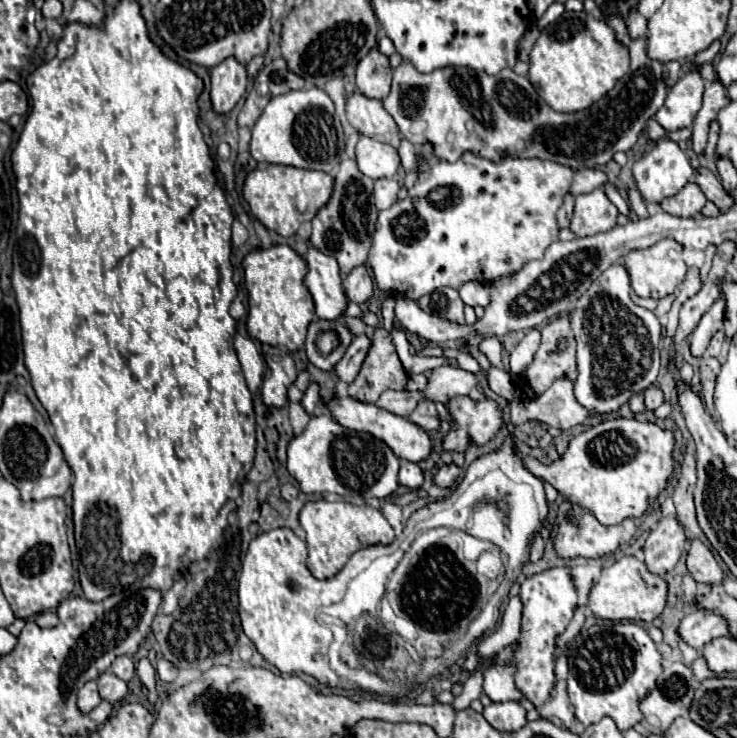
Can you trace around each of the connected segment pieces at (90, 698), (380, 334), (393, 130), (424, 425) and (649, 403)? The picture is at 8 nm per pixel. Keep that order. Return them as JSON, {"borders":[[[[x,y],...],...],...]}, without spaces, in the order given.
{"borders":[[[[87,681],[81,689],[79,689],[79,695],[77,695],[77,705],[81,707],[83,713],[89,713],[95,705],[101,703],[101,697],[97,693],[97,683],[95,681]]],[[[375,327],[371,347],[361,365],[361,371],[349,385],[349,395],[365,403],[375,403],[383,391],[389,387],[401,391],[405,389],[405,383],[407,373],[397,357],[389,333],[381,327]]],[[[359,91],[349,93],[345,99],[345,115],[349,125],[359,133],[377,141],[399,147],[399,127],[393,117],[383,109],[383,103],[369,99]]],[[[421,401],[417,405],[417,409],[407,417],[411,423],[415,423],[417,427],[421,427],[423,431],[427,433],[433,433],[437,431],[439,427],[439,419],[437,419],[437,411],[435,411],[435,405],[429,403],[429,401]]],[[[649,387],[649,389],[645,389],[643,391],[643,397],[645,397],[645,407],[647,409],[657,409],[661,403],[663,403],[663,393],[661,393],[661,389],[657,389],[657,387]]]]}

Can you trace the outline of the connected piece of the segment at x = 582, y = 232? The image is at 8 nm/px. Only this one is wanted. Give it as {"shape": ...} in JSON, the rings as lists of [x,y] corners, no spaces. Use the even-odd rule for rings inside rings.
{"shape":[[[595,189],[591,193],[577,195],[569,229],[577,237],[587,237],[613,229],[617,223],[615,219],[617,207],[607,199],[603,189]]]}

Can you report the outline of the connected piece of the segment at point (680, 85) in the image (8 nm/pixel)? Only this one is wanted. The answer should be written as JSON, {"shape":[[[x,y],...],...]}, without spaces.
{"shape":[[[687,73],[679,79],[667,93],[663,107],[653,115],[653,119],[665,131],[677,131],[693,125],[693,115],[701,109],[703,79],[699,73]]]}

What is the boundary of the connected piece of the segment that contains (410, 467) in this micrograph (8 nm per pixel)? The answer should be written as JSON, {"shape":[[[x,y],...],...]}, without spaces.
{"shape":[[[407,463],[407,465],[401,465],[399,469],[399,481],[409,487],[409,489],[419,489],[423,485],[423,471],[419,465],[415,463]]]}

